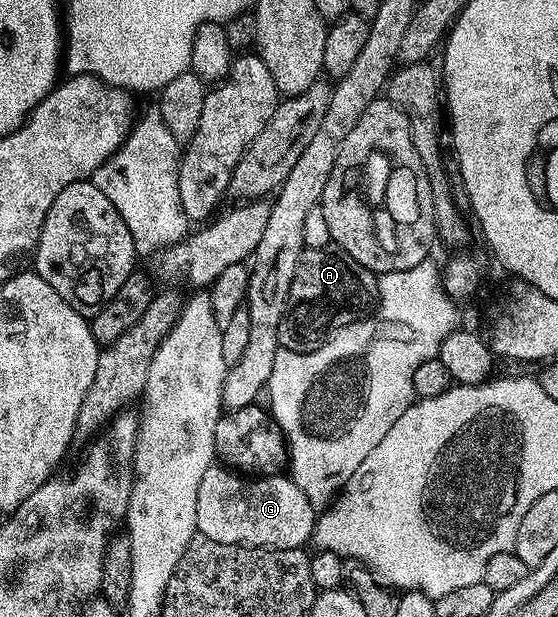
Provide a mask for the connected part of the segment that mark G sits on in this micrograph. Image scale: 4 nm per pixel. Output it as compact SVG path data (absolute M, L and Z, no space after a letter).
M213 463L202 475L202 483L198 483L196 531L199 536L218 543L299 549L309 544L317 516L317 510L288 475L256 475L245 479L239 472Z

